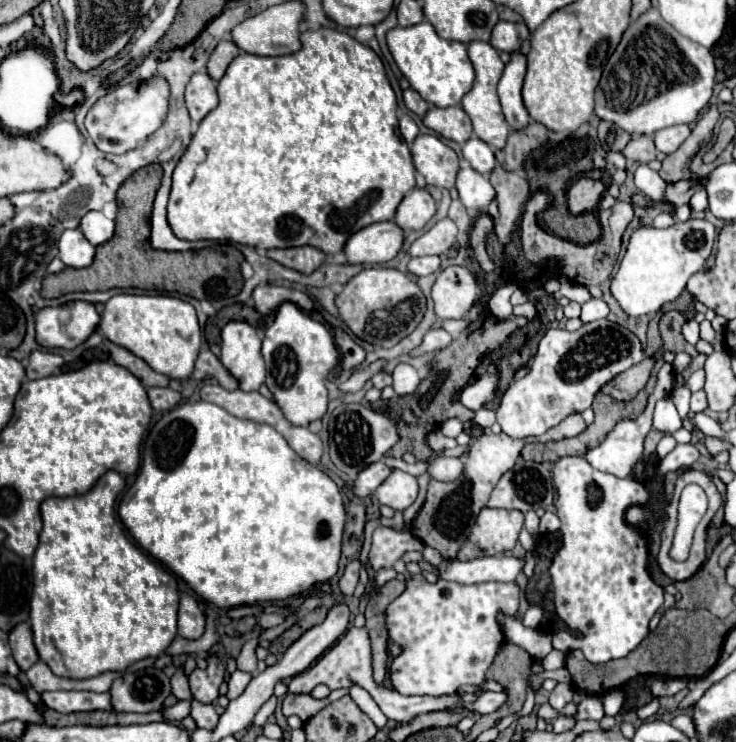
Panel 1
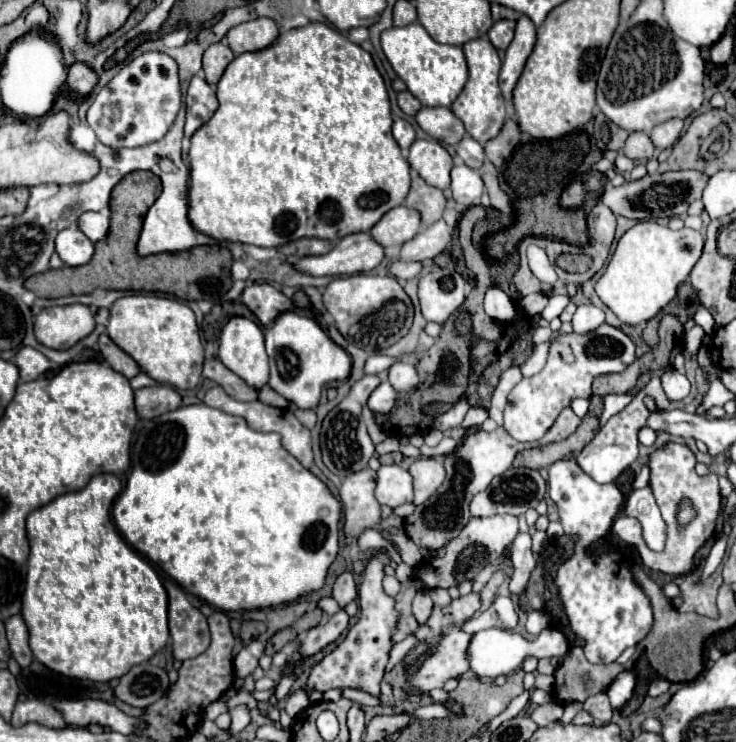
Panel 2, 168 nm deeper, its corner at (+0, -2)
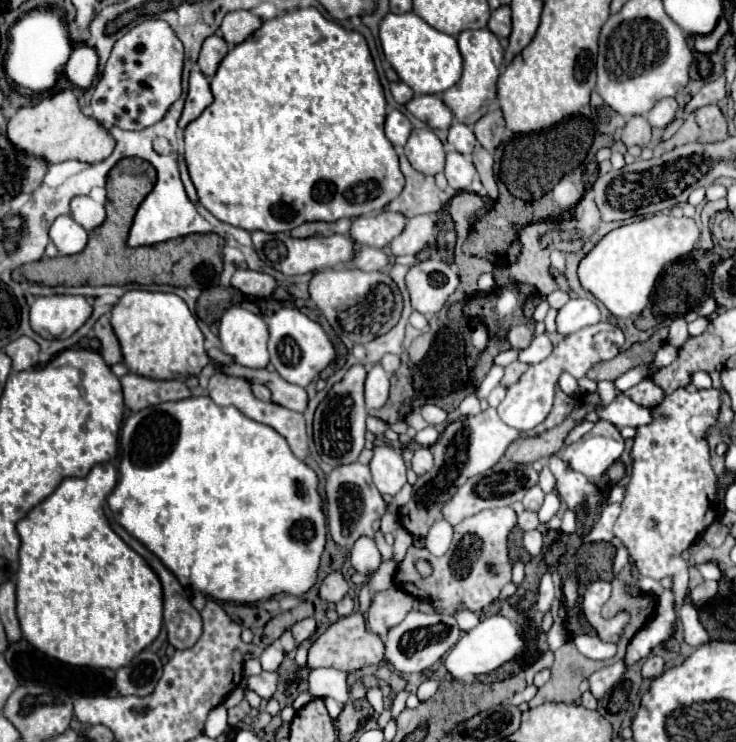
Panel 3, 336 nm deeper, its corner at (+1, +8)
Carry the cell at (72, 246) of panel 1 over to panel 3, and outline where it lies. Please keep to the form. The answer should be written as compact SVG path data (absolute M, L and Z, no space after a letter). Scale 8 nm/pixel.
M58 216L50 226L50 240L60 254L78 254L88 242L86 230L72 216Z

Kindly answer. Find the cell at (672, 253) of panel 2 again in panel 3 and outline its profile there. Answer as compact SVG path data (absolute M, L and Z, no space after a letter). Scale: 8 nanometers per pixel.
M654 214L650 218L642 218L638 222L632 224L624 224L612 232L608 232L598 244L596 248L580 262L578 266L578 278L582 282L582 286L592 292L616 318L630 318L630 316L638 316L650 302L650 294L656 286L658 276L662 274L662 270L676 262L678 258L688 256L698 242L700 230L698 224L692 218L672 218L668 214Z

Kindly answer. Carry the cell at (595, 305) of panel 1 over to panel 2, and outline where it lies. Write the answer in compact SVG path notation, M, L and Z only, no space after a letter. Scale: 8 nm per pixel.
M583 304L577 308L577 312L573 314L573 332L577 334L589 334L593 330L597 330L597 326L601 326L605 322L605 314L603 310L599 310L593 304Z

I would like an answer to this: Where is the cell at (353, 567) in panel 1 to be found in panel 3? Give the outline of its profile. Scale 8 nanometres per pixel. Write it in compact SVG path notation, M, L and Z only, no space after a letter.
M332 572L324 578L322 586L320 586L320 596L326 600L326 602L340 602L346 594L348 594L348 580L344 578L342 572Z

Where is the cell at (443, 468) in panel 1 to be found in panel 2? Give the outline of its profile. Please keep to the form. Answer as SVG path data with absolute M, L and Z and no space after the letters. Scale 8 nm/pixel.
M417 458L409 464L415 484L415 504L423 504L445 480L445 468L435 458Z

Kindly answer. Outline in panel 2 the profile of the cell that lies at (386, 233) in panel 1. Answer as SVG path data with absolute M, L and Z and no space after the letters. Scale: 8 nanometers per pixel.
M359 232L341 238L327 254L299 258L293 268L309 276L349 276L371 272L381 260L383 248L367 232Z

